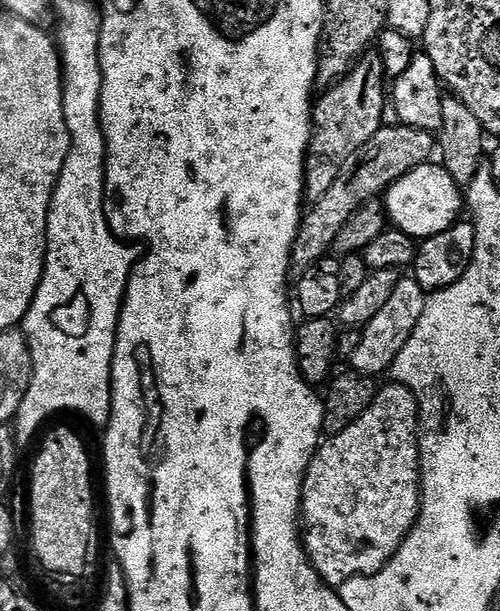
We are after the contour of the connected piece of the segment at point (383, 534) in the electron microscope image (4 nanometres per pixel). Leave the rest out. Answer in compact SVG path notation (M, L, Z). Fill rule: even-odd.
M395 382L389 383L389 388L384 388L381 392L377 391L373 395L368 408L357 420L353 420L344 429L335 433L331 437L332 440L321 443L317 447L312 461L308 464L308 471L304 478L304 486L302 489L302 501L304 500L304 528L308 533L303 533L302 544L306 549L307 559L310 561L313 568L322 573L322 579L325 585L339 586L349 579L353 573L362 576L371 576L372 573L380 571L388 559L400 548L400 544L407 536L409 529L416 521L416 513L420 503L420 453L418 451L418 436L414 431L414 425L418 420L416 410L416 399L412 397L412 391L408 388L403 388Z

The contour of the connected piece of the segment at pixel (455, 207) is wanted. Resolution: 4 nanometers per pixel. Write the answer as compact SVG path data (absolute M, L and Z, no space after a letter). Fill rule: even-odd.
M435 163L420 164L410 170L401 180L392 183L383 197L382 203L391 227L413 238L427 238L442 234L442 230L457 223L456 216L462 212L462 192L457 181L442 166L435 168Z

